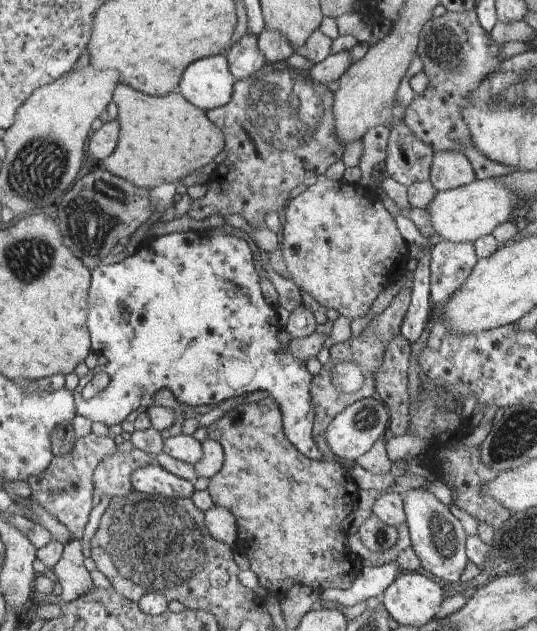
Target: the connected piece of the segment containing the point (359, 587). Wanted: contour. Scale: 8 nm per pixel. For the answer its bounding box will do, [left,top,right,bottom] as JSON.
[332,561,400,606]

